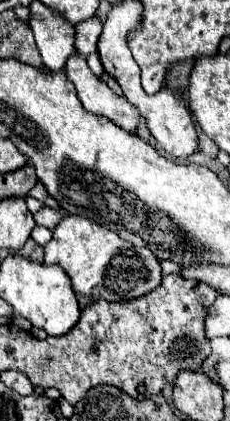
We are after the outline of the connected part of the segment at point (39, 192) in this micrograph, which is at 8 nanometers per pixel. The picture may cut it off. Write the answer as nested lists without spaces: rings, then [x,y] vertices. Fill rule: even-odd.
[[[39,181],[39,183],[29,191],[29,195],[35,197],[35,199],[39,199],[39,201],[41,201],[43,205],[47,205],[47,207],[55,207],[55,209],[59,209],[59,207],[57,207],[57,201],[49,197],[49,193],[45,191],[45,185],[43,185],[41,181]]]

